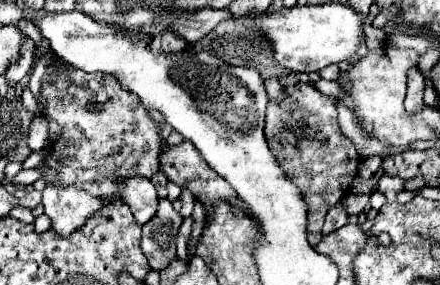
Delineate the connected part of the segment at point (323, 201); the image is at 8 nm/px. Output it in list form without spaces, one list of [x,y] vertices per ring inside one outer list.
[[[304,82],[286,86],[284,92],[288,96],[282,102],[270,100],[264,132],[274,158],[286,170],[288,178],[302,190],[308,204],[308,242],[316,246],[322,240],[322,224],[328,210],[348,194],[352,180],[358,176],[362,158],[350,138],[340,130],[336,98],[326,96]]]

